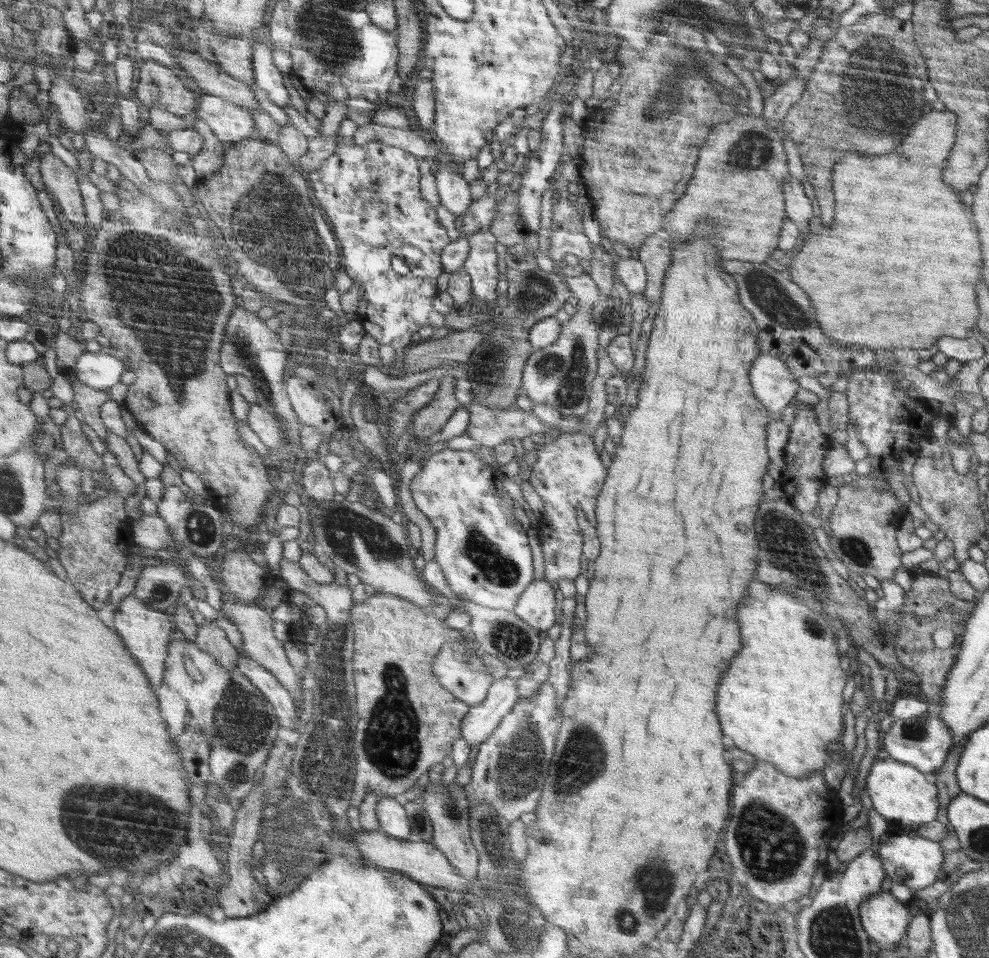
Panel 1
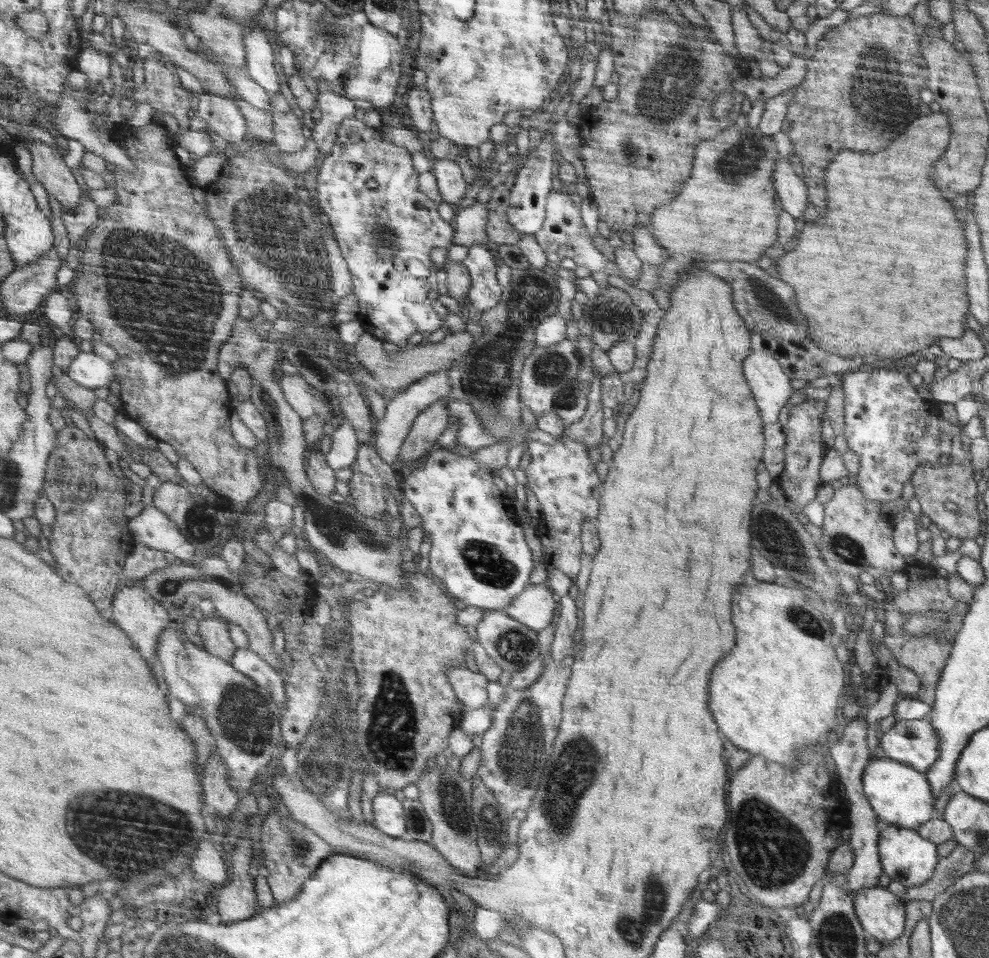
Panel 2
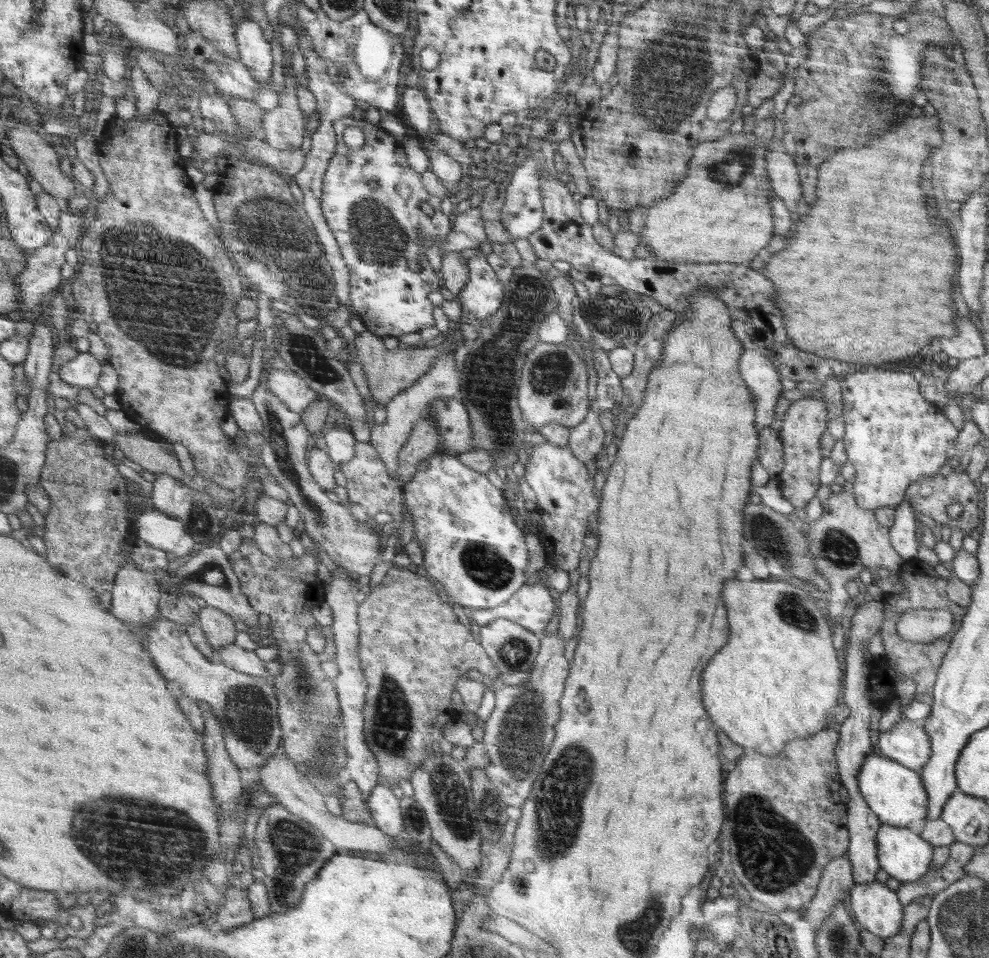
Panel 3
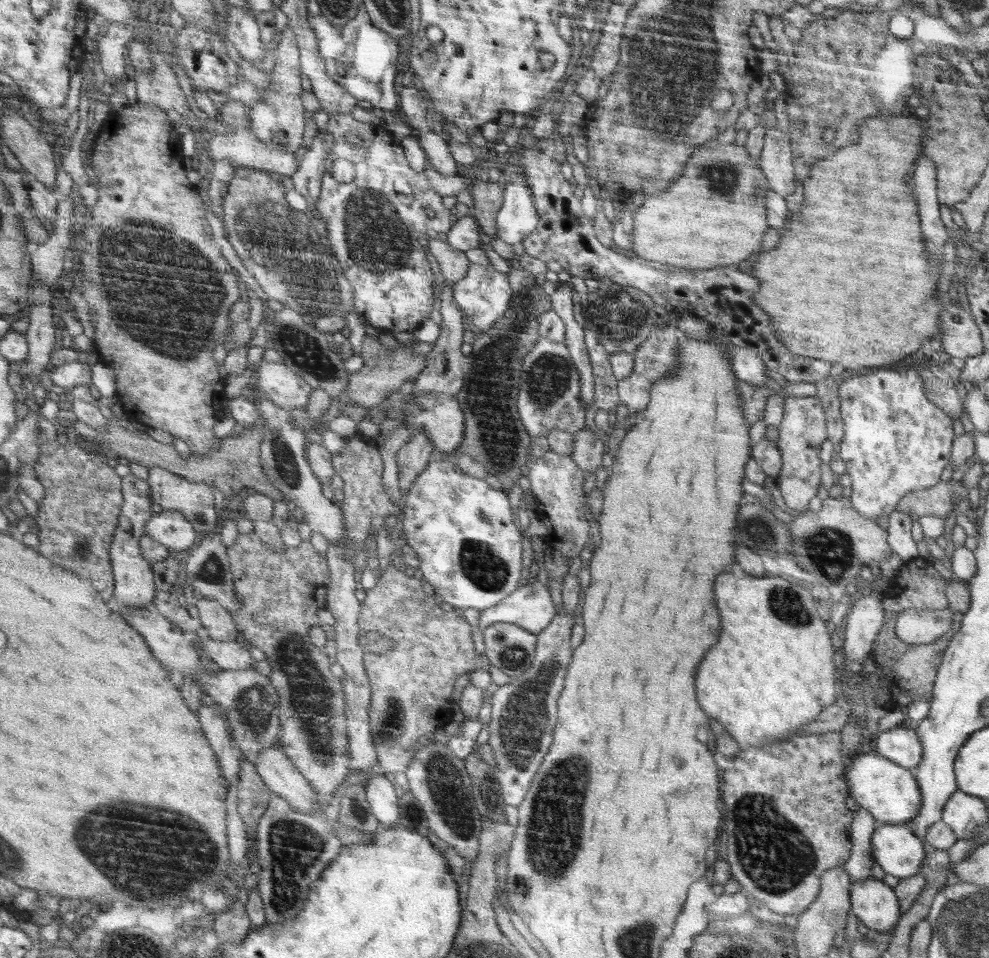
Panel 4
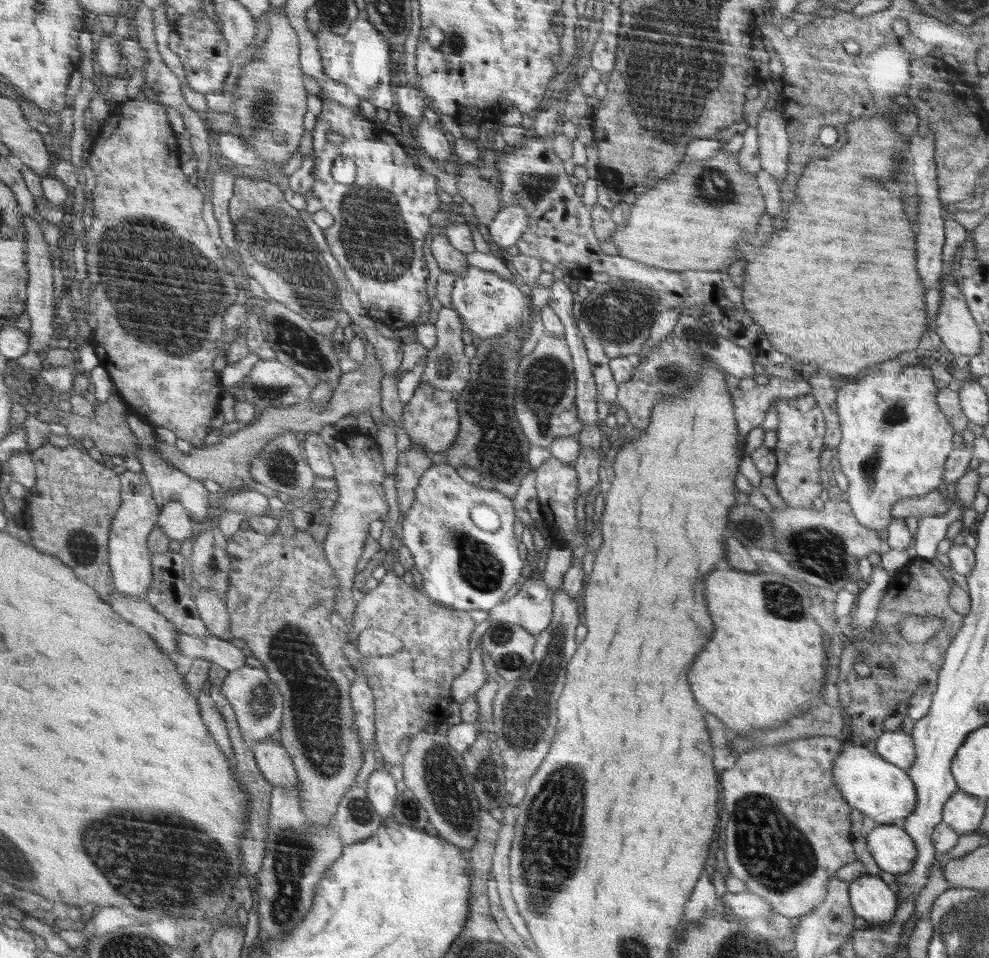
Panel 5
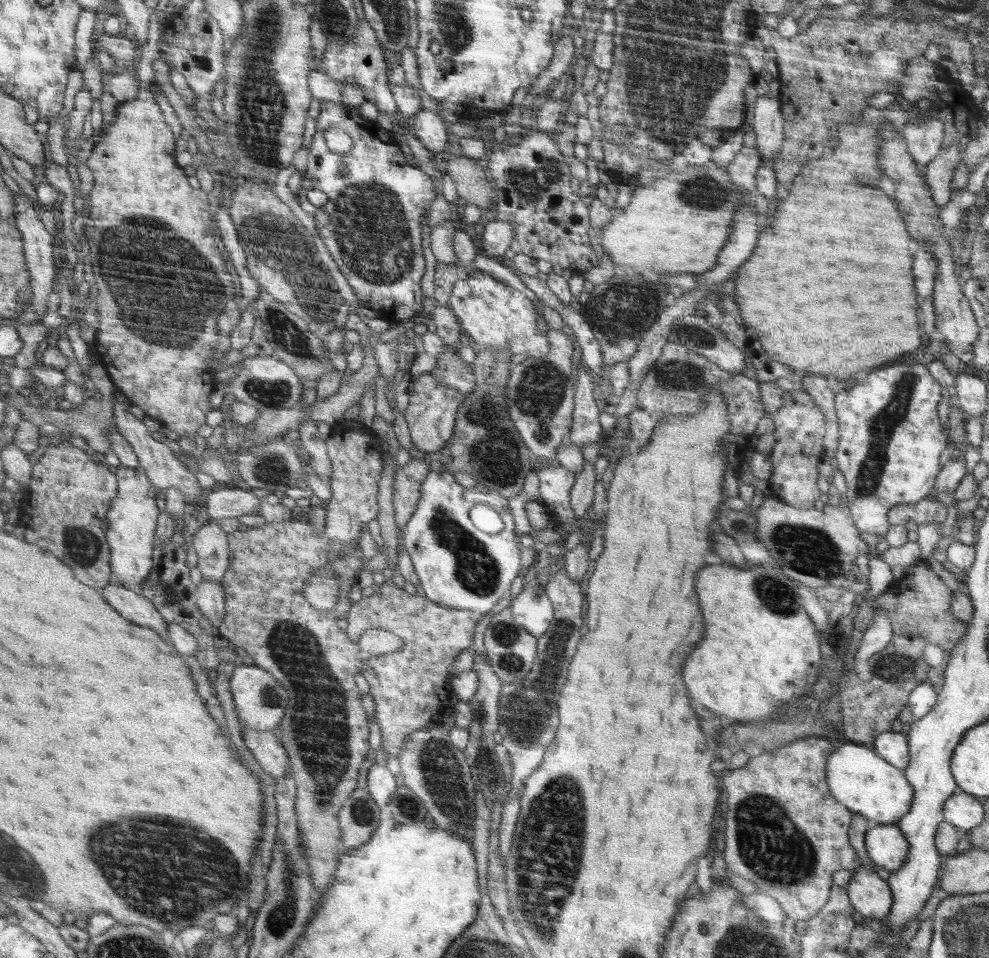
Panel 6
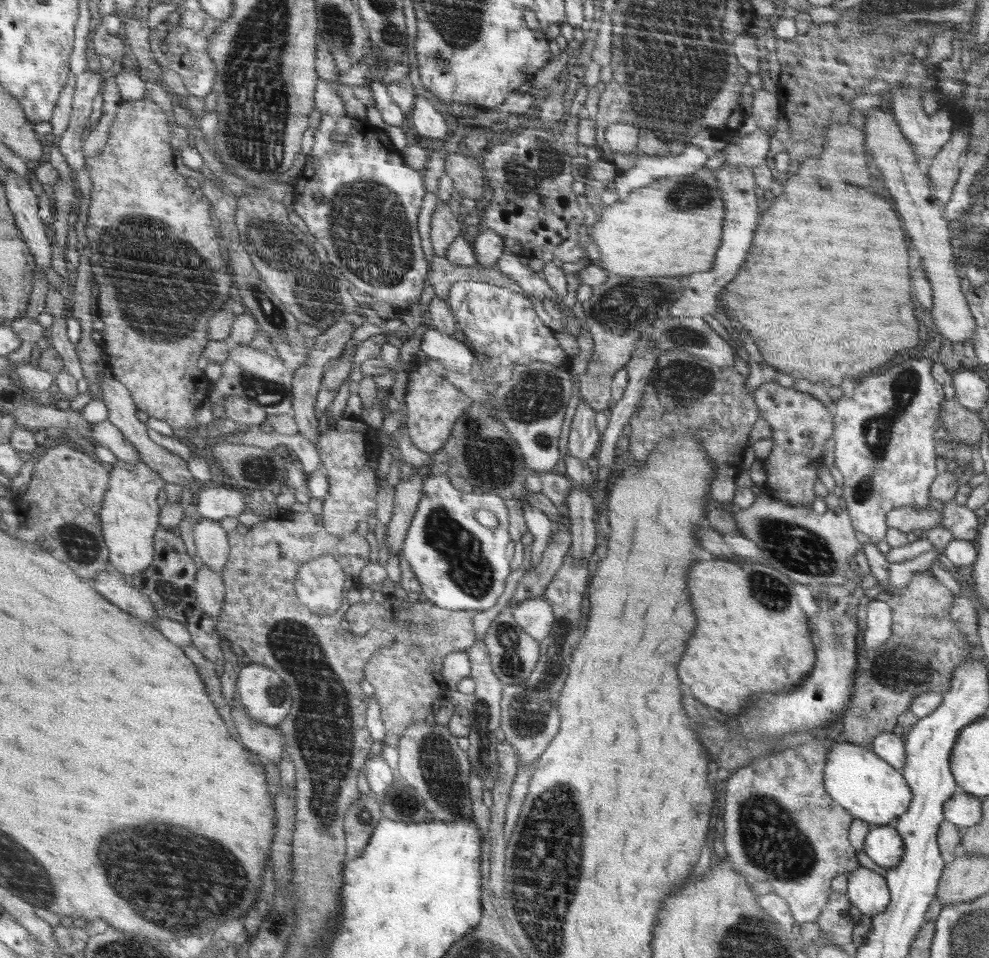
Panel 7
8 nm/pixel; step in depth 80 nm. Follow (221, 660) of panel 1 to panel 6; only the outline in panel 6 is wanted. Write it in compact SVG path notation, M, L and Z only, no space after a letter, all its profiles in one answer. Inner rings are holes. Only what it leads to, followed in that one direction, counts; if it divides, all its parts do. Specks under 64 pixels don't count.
M202 580L197 586L197 605L200 614L210 622L210 626L219 628L226 616L225 593L218 582Z

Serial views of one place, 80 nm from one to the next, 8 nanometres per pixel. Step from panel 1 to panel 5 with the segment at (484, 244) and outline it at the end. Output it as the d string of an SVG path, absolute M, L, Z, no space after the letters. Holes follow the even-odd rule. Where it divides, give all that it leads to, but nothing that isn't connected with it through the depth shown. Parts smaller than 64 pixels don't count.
M469 265L461 275L460 280L456 280L451 292L451 303L449 304L460 316L461 321L466 324L466 328L478 338L498 338L507 332L507 330L519 330L529 322L529 306L531 300L520 290L516 290L510 282L504 282L500 276L494 272L486 271Z

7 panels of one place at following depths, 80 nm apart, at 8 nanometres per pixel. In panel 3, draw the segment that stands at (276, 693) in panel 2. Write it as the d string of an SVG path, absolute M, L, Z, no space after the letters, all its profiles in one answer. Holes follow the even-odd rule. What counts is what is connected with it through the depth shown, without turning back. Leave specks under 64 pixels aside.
M235 643L215 650L215 658L226 666L237 669L238 672L250 673L265 678L271 685L274 676L266 672L265 663L253 650L246 650Z

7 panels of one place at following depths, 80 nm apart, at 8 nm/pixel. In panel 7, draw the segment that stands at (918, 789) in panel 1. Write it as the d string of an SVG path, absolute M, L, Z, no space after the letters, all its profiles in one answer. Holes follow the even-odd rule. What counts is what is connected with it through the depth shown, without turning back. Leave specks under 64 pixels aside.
M842 744L830 750L829 760L830 764L826 764L826 792L855 819L875 826L891 825L909 810L914 796L905 775L877 753L862 745Z

